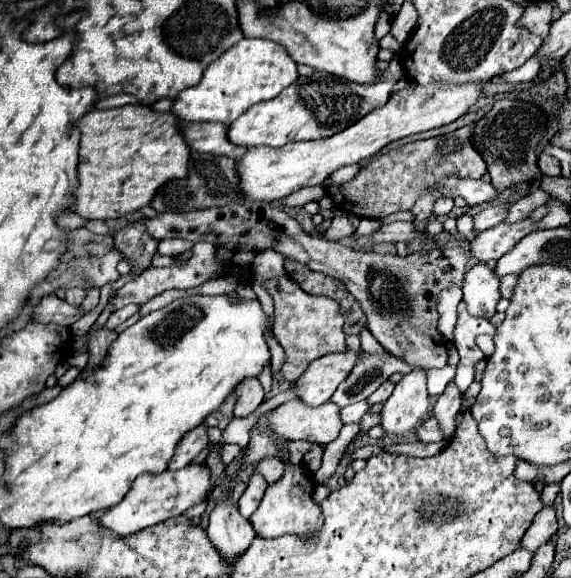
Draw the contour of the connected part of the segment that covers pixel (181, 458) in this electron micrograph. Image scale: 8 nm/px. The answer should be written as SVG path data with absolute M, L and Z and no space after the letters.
M198 425L194 431L188 431L188 435L182 437L182 443L178 443L178 451L174 451L174 457L168 463L168 469L182 469L190 465L190 461L208 445L206 427Z

